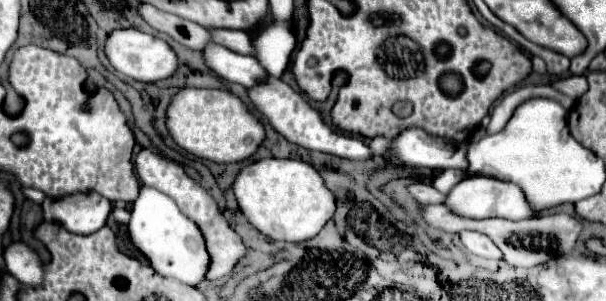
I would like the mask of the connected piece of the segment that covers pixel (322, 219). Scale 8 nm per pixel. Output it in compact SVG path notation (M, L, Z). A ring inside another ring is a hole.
M266 158L254 162L236 176L232 188L248 222L272 240L310 240L332 220L336 210L336 196L326 188L320 172L304 160Z

